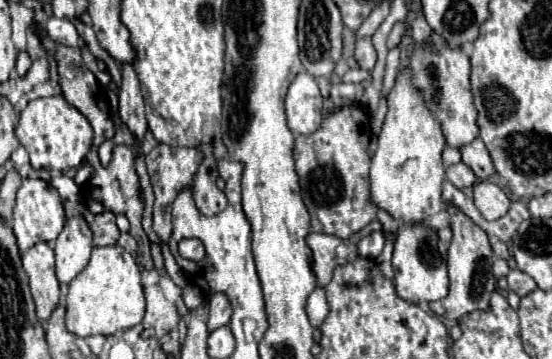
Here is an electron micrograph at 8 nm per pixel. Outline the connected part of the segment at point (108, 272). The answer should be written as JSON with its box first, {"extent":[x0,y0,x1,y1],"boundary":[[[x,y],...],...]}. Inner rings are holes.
{"extent":[66,245,144,337],"boundary":[[[120,245],[94,247],[88,265],[70,281],[66,295],[66,327],[78,337],[114,335],[142,321],[144,293],[134,257]]]}

